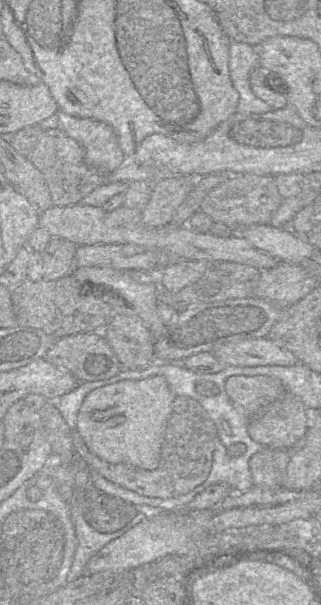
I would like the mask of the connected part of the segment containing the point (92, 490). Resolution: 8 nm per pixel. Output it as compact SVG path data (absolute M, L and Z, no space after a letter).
M89 467L78 471L72 495L77 500L78 507L80 508L83 518L87 524L95 531L102 534L111 534L121 529L123 529L124 532L125 526L129 525L137 513L143 513L147 519L163 512L161 508L149 505L133 505L113 495L109 495L98 490L92 482L92 470Z

